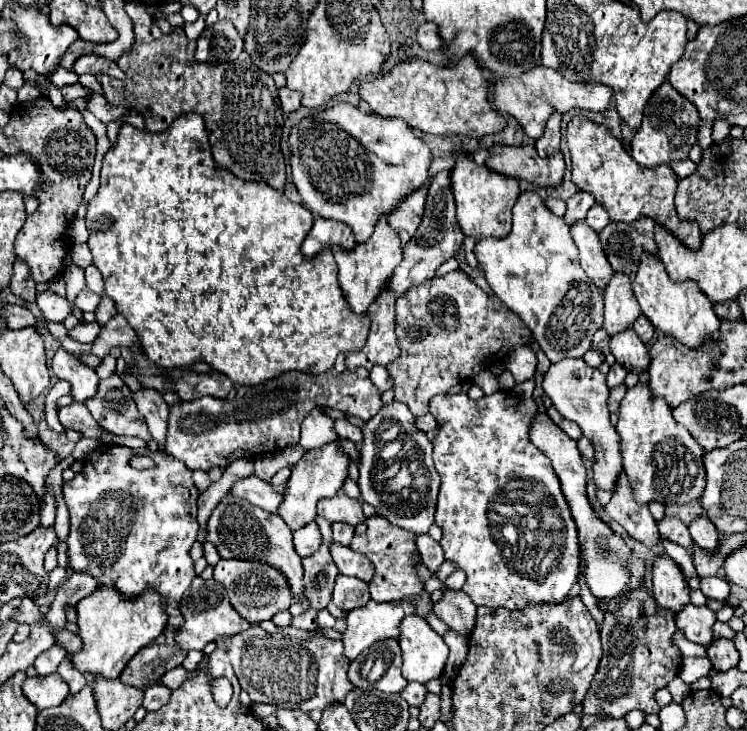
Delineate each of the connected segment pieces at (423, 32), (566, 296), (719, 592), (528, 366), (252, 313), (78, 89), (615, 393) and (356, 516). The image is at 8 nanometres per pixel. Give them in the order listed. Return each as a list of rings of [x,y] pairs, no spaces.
[[[424,23],[420,25],[420,29],[416,31],[416,39],[418,39],[418,45],[426,51],[436,51],[442,47],[442,41],[440,41],[440,35],[438,35],[438,27],[434,23]]]
[[[522,191],[522,195],[518,197],[514,205],[510,235],[504,239],[492,237],[478,241],[474,253],[484,267],[484,277],[490,289],[510,311],[514,311],[524,321],[534,341],[542,347],[552,363],[566,357],[584,357],[584,353],[590,351],[592,337],[604,321],[602,293],[600,289],[596,289],[596,285],[592,285],[592,281],[588,281],[588,277],[584,277],[578,261],[578,249],[572,241],[568,225],[564,225],[564,219],[556,217],[534,191]]]
[[[708,577],[700,579],[700,591],[708,599],[726,601],[730,595],[730,585],[725,579],[719,577]]]
[[[518,345],[514,347],[508,355],[506,355],[506,369],[508,369],[516,382],[524,382],[532,378],[536,372],[536,355],[530,347],[524,347],[524,345]]]
[[[188,113],[178,117],[170,129],[152,135],[148,131],[134,129],[132,125],[122,125],[118,137],[110,151],[104,157],[102,173],[100,173],[100,187],[98,193],[90,199],[86,213],[86,227],[90,231],[88,247],[94,257],[94,265],[100,269],[104,277],[104,293],[114,301],[116,311],[128,321],[128,325],[136,331],[146,357],[162,369],[174,367],[188,367],[198,361],[208,363],[214,371],[224,373],[238,385],[262,385],[280,373],[288,371],[302,371],[310,375],[326,373],[334,367],[336,357],[340,353],[360,351],[366,343],[368,333],[368,315],[356,315],[348,307],[342,289],[336,279],[336,261],[330,249],[322,251],[316,259],[306,259],[300,253],[300,245],[304,237],[310,233],[314,225],[312,213],[302,205],[290,201],[284,193],[272,191],[268,185],[240,181],[226,169],[220,169],[212,159],[212,149],[208,143],[208,133],[204,121],[196,113]]]
[[[76,83],[76,85],[66,85],[66,87],[62,87],[60,91],[62,91],[64,101],[72,101],[72,99],[78,99],[78,97],[86,97],[86,95],[90,93],[90,89],[82,87],[80,83]]]
[[[618,385],[616,389],[610,391],[610,399],[608,399],[610,413],[616,413],[616,411],[618,411],[618,405],[620,405],[620,401],[622,401],[624,393],[626,393],[626,385]]]
[[[342,491],[336,493],[336,497],[320,499],[318,501],[318,515],[328,519],[330,523],[340,521],[340,523],[348,523],[352,527],[366,519],[362,513],[362,503],[358,499],[346,497]]]

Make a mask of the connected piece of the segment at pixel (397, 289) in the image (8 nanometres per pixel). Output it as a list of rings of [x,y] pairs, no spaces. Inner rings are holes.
[[[440,171],[432,179],[428,187],[428,199],[426,199],[426,213],[424,221],[420,223],[420,229],[410,237],[410,241],[404,247],[404,259],[398,265],[388,289],[390,293],[400,299],[406,291],[410,291],[414,285],[424,283],[426,279],[434,277],[434,271],[450,257],[454,257],[462,245],[462,231],[458,229],[456,213],[454,213],[454,195],[452,195],[452,181],[450,181],[450,171]]]

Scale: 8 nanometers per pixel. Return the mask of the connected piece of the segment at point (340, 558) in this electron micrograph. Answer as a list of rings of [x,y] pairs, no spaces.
[[[332,545],[332,557],[334,557],[334,563],[338,567],[338,571],[342,575],[350,575],[350,577],[356,577],[364,583],[370,583],[372,577],[374,577],[374,567],[372,563],[368,561],[368,557],[352,551],[350,547],[342,547],[342,545]]]

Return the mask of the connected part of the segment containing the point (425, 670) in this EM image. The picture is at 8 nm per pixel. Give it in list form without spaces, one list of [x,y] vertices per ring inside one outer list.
[[[408,615],[402,619],[398,643],[404,655],[402,675],[408,681],[428,683],[442,675],[448,659],[448,647],[422,617]]]

